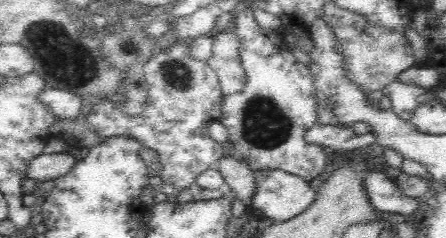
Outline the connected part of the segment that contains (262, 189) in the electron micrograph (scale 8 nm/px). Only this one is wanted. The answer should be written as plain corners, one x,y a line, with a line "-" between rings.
257,170
249,207
259,209
275,222
283,222
307,209
315,196
315,185
297,175
281,170

